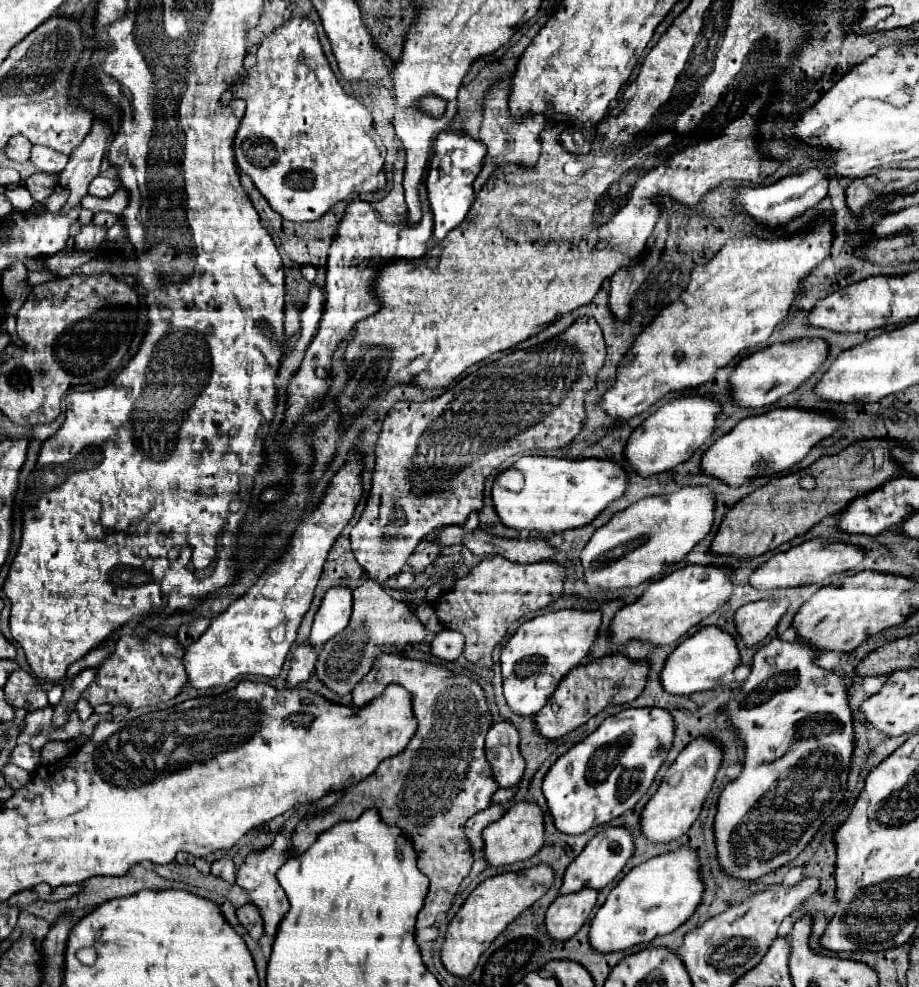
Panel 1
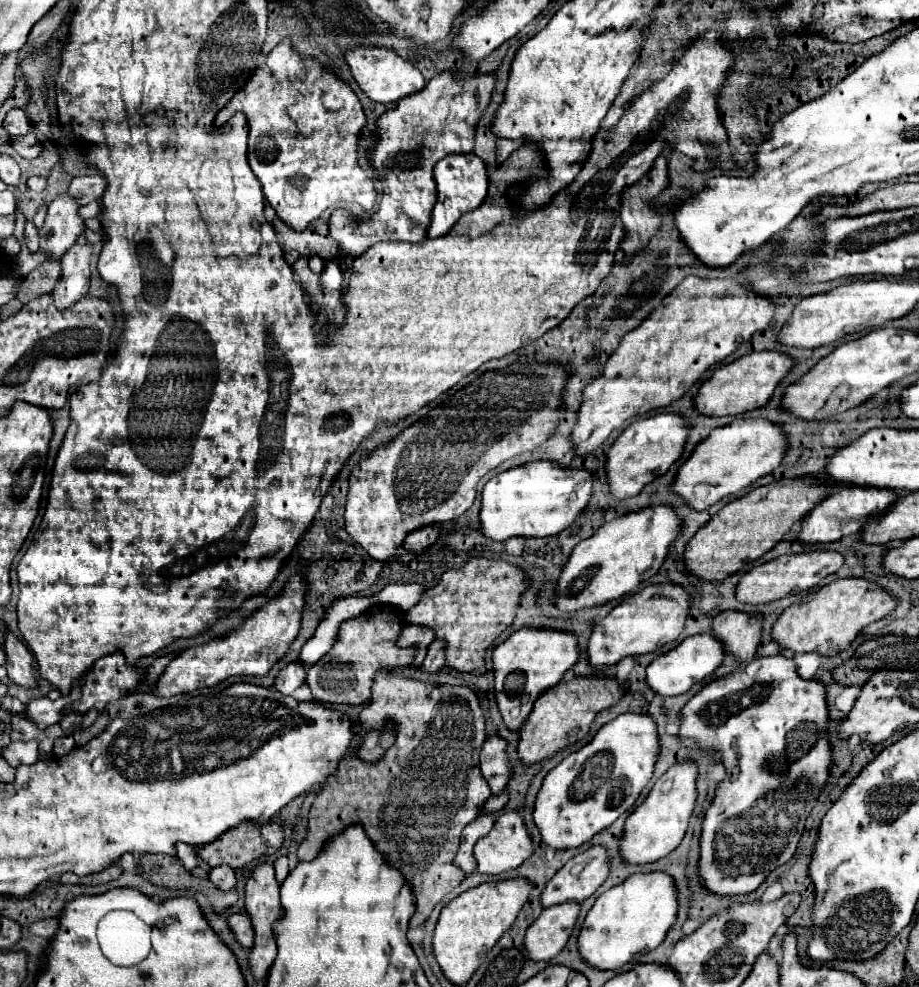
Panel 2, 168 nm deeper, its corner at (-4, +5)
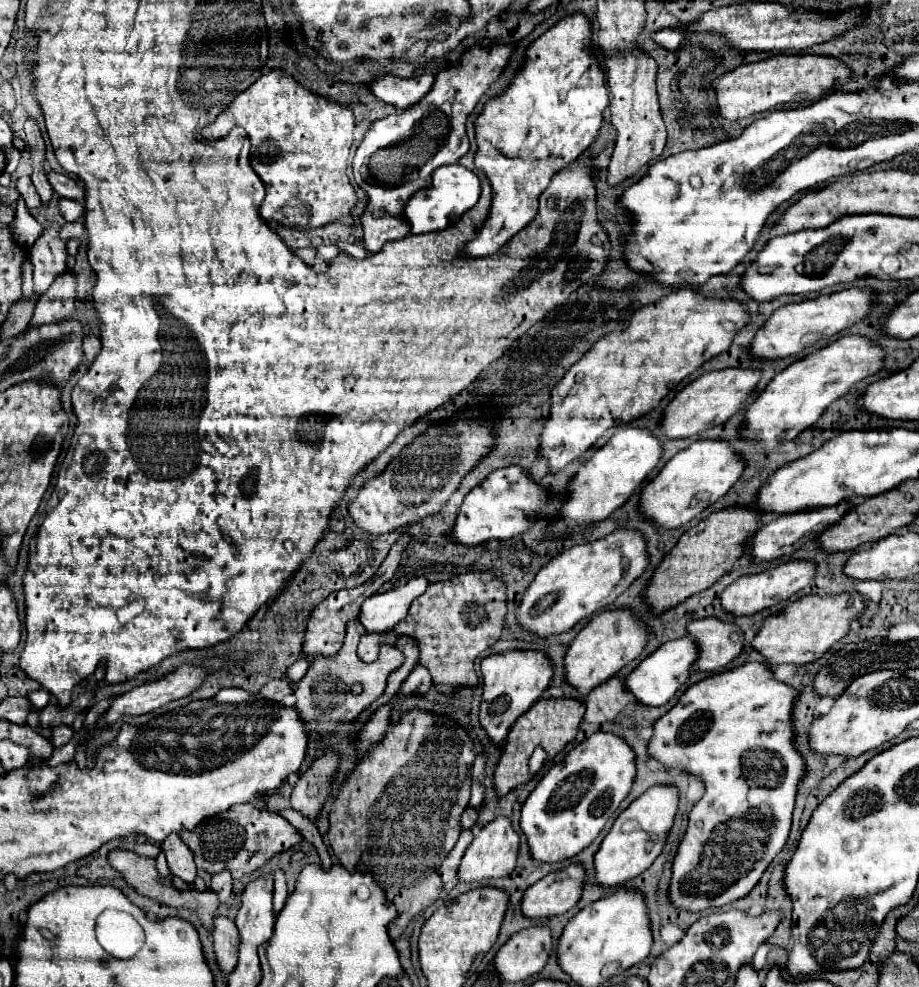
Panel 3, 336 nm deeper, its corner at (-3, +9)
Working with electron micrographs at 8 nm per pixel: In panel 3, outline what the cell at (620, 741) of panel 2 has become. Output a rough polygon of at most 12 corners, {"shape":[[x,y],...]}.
{"shape":[[599,730],[523,804],[531,856],[587,848],[633,788],[635,754]]}

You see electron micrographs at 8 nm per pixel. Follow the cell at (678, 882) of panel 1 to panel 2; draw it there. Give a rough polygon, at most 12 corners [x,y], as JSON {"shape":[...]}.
{"shape":[[664,872],[604,892],[578,934],[582,960],[618,970],[676,922]]}

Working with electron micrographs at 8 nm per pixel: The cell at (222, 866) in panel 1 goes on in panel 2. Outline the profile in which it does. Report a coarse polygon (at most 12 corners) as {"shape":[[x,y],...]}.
{"shape":[[230,866],[210,870],[210,882],[220,890],[232,890],[236,876]]}

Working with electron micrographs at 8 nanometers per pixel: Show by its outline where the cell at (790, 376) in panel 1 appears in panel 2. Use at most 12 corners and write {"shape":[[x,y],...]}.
{"shape":[[752,352],[716,368],[696,394],[702,416],[766,406],[794,366],[780,352]]}

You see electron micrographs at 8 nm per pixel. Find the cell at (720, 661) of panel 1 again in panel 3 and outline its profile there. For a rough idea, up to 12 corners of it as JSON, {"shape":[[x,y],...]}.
{"shape":[[691,636],[669,640],[625,680],[637,702],[667,704],[699,658]]}

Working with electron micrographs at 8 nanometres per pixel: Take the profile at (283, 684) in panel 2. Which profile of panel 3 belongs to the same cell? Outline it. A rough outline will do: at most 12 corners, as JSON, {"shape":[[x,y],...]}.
{"shape":[[289,678],[271,680],[261,688],[261,696],[281,702],[293,694]]}

